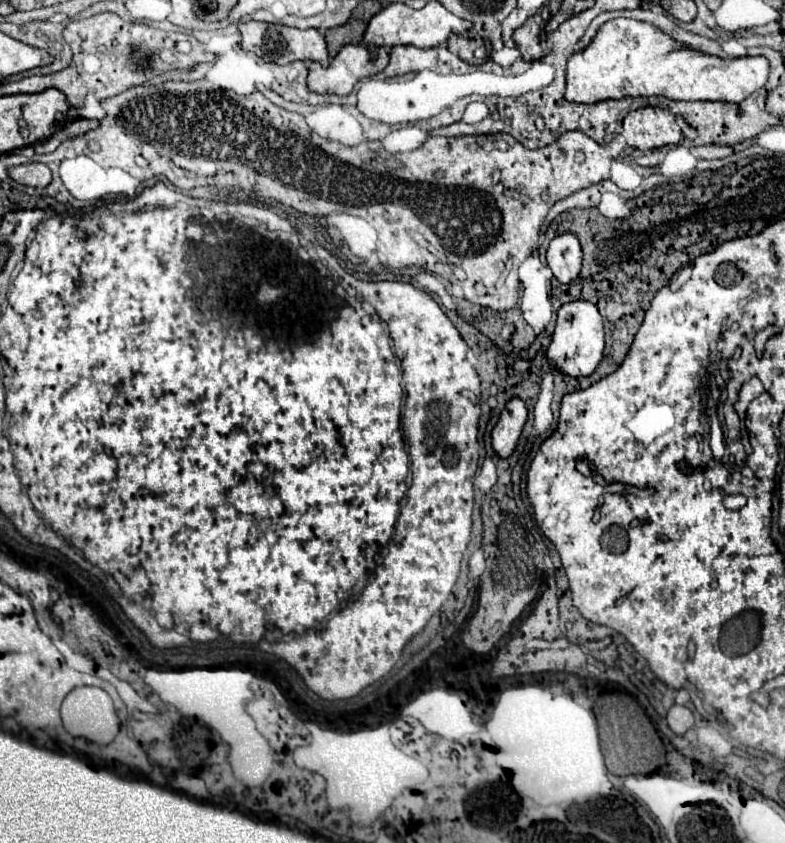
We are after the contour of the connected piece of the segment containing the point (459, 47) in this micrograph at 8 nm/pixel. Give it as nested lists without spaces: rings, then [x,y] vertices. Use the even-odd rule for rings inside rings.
[[[451,35],[447,41],[447,45],[452,53],[460,59],[465,59],[469,64],[477,64],[474,55],[481,55],[481,52],[484,53],[482,55],[485,55],[485,53],[488,55],[482,39],[470,39],[462,35]]]

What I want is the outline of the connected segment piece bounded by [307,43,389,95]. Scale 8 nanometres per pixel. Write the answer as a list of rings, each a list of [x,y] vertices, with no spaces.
[[[365,43],[345,45],[329,67],[311,63],[309,67],[309,89],[315,93],[335,93],[349,95],[353,85],[359,79],[381,73],[389,63],[389,53],[385,47],[379,49],[377,57],[371,57],[371,51]]]

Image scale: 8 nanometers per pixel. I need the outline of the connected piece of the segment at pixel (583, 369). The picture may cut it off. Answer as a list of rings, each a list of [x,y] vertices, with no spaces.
[[[573,301],[567,305],[561,305],[557,326],[552,335],[551,345],[547,349],[547,359],[553,363],[553,367],[569,377],[587,377],[595,371],[599,361],[603,359],[603,319],[597,307],[589,301]]]

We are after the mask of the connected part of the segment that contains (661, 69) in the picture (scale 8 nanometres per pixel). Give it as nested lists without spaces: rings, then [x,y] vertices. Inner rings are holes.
[[[613,19],[599,27],[591,43],[573,53],[567,59],[567,85],[563,99],[569,103],[599,103],[607,99],[625,99],[625,97],[649,97],[663,95],[675,101],[727,101],[741,103],[753,91],[761,89],[769,77],[769,63],[765,57],[739,57],[739,59],[721,59],[697,49],[687,47],[685,43],[675,41],[671,35],[663,33],[659,27],[637,21],[637,19]]]

